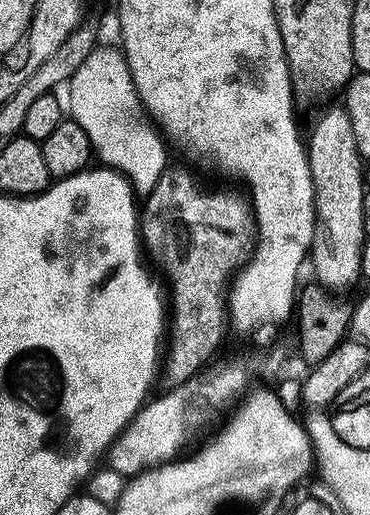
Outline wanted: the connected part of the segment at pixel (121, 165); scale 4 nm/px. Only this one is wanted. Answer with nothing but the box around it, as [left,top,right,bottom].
[70,51,169,195]

